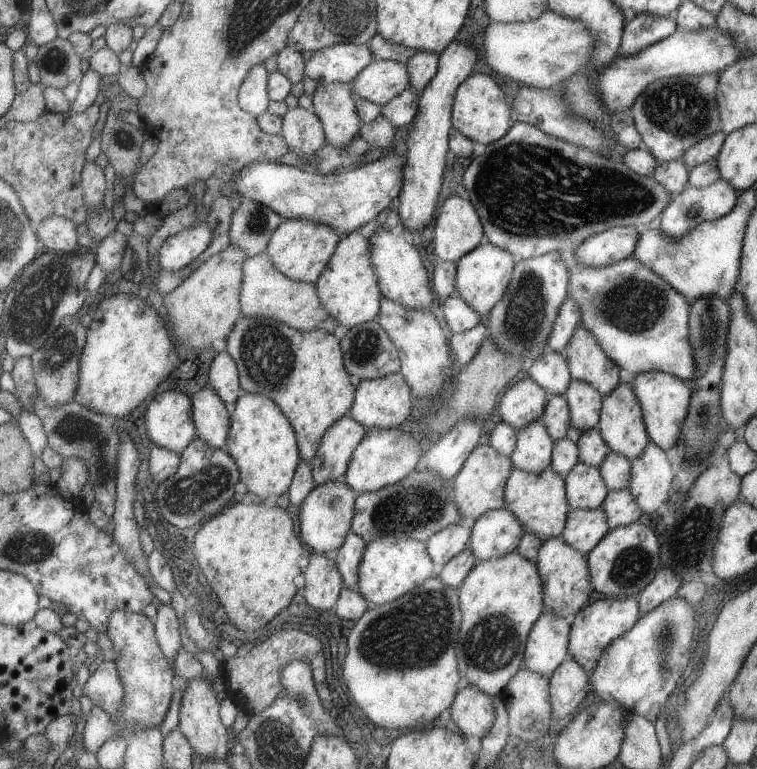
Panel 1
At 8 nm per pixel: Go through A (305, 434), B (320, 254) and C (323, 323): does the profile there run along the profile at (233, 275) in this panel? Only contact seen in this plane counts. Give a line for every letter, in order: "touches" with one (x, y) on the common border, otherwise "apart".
A: touches (231, 326)
B: apart
C: touches (240, 286)

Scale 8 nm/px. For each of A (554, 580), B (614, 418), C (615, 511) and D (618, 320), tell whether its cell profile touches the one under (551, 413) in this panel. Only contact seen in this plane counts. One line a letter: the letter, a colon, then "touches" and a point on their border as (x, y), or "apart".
A: apart
B: apart
C: apart
D: apart

